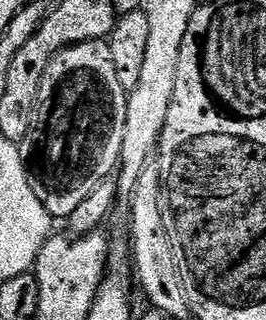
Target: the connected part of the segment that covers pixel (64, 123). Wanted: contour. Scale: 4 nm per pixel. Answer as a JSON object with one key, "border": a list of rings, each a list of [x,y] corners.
{"border":[[[109,41],[78,42],[48,64],[40,92],[36,92],[32,124],[20,149],[28,184],[51,218],[69,219],[88,192],[119,167],[127,97],[112,64]]]}

